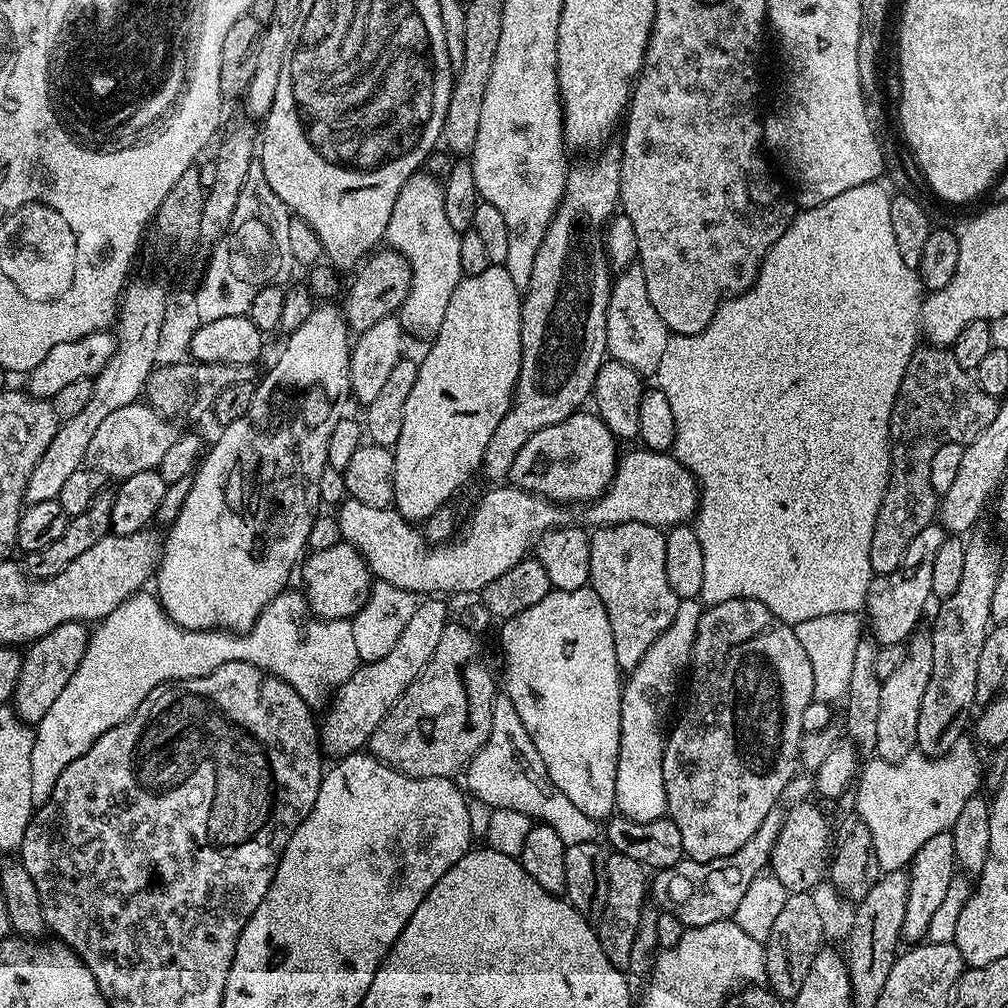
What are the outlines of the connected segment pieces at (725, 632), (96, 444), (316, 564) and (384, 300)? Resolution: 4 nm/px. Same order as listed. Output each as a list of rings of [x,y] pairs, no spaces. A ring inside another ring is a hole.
[[[734,598],[730,602],[718,602],[705,607],[700,613],[698,630],[692,647],[692,663],[690,676],[692,681],[688,684],[688,701],[684,704],[684,713],[675,720],[667,733],[662,754],[662,780],[666,786],[666,802],[668,803],[667,819],[673,820],[682,834],[682,846],[687,859],[701,864],[710,862],[714,858],[726,858],[734,854],[734,850],[742,850],[750,838],[762,826],[762,818],[770,814],[770,810],[781,803],[786,782],[790,782],[800,768],[800,739],[804,737],[802,714],[806,706],[813,702],[814,674],[810,670],[810,658],[806,658],[806,650],[802,650],[802,642],[798,642],[796,630],[793,625],[779,620],[766,606],[757,600],[743,600]]]
[[[137,402],[130,406],[122,406],[122,410],[130,410],[130,422],[124,424],[118,416],[120,410],[114,410],[103,422],[98,425],[98,431],[94,433],[94,439],[90,447],[86,449],[84,464],[89,468],[98,470],[105,478],[114,478],[119,482],[128,476],[142,474],[143,472],[155,472],[160,467],[163,456],[174,446],[178,434],[170,432],[158,432],[158,417],[162,422],[162,415],[155,412],[146,402]]]
[[[343,542],[330,546],[330,550],[308,552],[302,564],[303,568],[302,591],[308,597],[308,607],[321,620],[346,620],[356,616],[368,600],[374,583],[368,563],[361,558],[356,548]]]
[[[385,247],[384,252],[380,251],[373,251],[355,269],[356,277],[353,278],[352,285],[347,285],[342,296],[344,320],[349,329],[356,334],[370,330],[370,326],[374,326],[374,322],[382,322],[382,318],[396,316],[400,307],[406,302],[406,294],[410,294],[412,285],[410,262],[406,262],[403,254],[393,248]]]

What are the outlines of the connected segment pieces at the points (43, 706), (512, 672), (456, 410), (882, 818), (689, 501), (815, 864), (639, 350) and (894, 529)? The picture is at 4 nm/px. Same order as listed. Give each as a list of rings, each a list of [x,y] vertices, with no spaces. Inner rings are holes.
[[[62,622],[62,626],[54,626],[50,634],[27,645],[20,662],[16,689],[10,701],[16,715],[25,724],[35,726],[42,722],[42,718],[46,718],[46,710],[50,710],[50,705],[58,699],[58,694],[62,694],[66,682],[70,682],[70,674],[74,674],[78,662],[82,662],[89,635],[90,628],[87,623]]]
[[[585,586],[573,592],[553,590],[542,598],[542,602],[534,602],[522,614],[512,616],[499,625],[500,648],[504,651],[504,680],[502,676],[503,691],[514,702],[514,710],[518,710],[518,718],[522,718],[522,726],[530,734],[530,742],[538,746],[538,754],[542,754],[542,762],[546,766],[546,774],[550,774],[550,782],[586,814],[586,818],[594,818],[597,822],[604,822],[616,812],[616,771],[618,770],[618,750],[620,749],[620,694],[622,691],[622,673],[618,662],[614,658],[614,634],[610,634],[610,618],[606,614],[606,606],[602,606],[602,598],[593,592],[591,587]]]
[[[489,264],[482,274],[473,276],[464,276],[462,287],[456,288],[454,294],[450,294],[450,306],[446,306],[446,314],[442,317],[442,326],[435,334],[432,344],[425,354],[424,360],[419,361],[420,369],[418,378],[414,382],[414,390],[410,390],[410,398],[406,398],[406,410],[402,414],[402,434],[398,434],[392,457],[394,458],[394,507],[397,512],[406,520],[413,522],[422,522],[434,514],[434,510],[445,507],[448,500],[472,475],[477,475],[482,454],[486,454],[486,445],[490,442],[492,428],[502,422],[502,418],[510,410],[512,405],[512,395],[516,393],[516,383],[518,374],[522,370],[522,330],[520,329],[520,306],[522,303],[522,289],[514,286],[514,278],[503,266],[498,264]],[[480,344],[492,344],[492,352],[488,348],[480,348]]]
[[[967,735],[960,736],[958,742],[945,756],[923,756],[919,750],[913,750],[906,758],[891,764],[879,758],[863,765],[858,773],[855,785],[856,810],[859,823],[870,830],[870,838],[874,838],[874,854],[878,854],[878,866],[881,873],[907,869],[912,863],[914,854],[934,838],[934,834],[951,832],[954,822],[958,822],[958,813],[971,796],[977,795],[979,784],[982,784],[982,768],[976,757],[977,745]]]
[[[639,451],[628,452],[625,456],[623,453],[619,457],[608,489],[583,509],[585,525],[592,524],[593,529],[598,529],[622,522],[642,522],[646,526],[667,530],[687,525],[695,517],[700,506],[700,485],[690,470],[669,453]]]
[[[805,802],[793,804],[784,812],[782,830],[778,830],[778,842],[774,842],[772,859],[770,861],[770,873],[785,888],[788,894],[793,892],[812,892],[820,884],[820,879],[825,879],[830,857],[834,851],[834,835],[828,829],[829,817],[820,813],[815,803]]]
[[[633,262],[623,269],[612,281],[612,293],[606,310],[606,342],[611,359],[630,366],[641,374],[654,374],[670,333],[668,327],[658,318],[658,310],[646,294],[646,274],[642,274],[639,263]]]
[[[920,346],[906,366],[902,386],[896,395],[892,421],[888,427],[892,469],[888,471],[888,485],[874,522],[874,538],[870,538],[870,566],[877,576],[885,576],[900,568],[906,546],[938,516],[938,493],[930,486],[930,461],[943,444],[962,444],[974,439],[990,422],[998,407],[997,397],[986,394],[977,386],[973,373],[958,366],[954,354],[944,346]]]

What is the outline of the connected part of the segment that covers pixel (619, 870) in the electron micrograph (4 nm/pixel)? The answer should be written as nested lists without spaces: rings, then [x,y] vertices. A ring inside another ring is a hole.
[[[609,851],[605,858],[605,866],[606,906],[601,910],[595,925],[596,937],[600,939],[602,954],[610,958],[615,968],[624,970],[630,962],[630,950],[633,948],[634,934],[637,933],[642,904],[650,896],[650,876],[644,865],[634,862],[634,858],[626,858],[626,854],[621,852]]]

